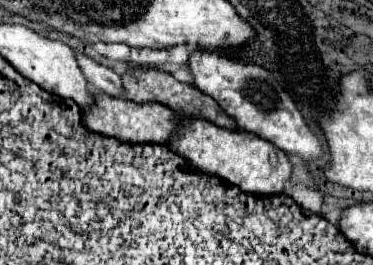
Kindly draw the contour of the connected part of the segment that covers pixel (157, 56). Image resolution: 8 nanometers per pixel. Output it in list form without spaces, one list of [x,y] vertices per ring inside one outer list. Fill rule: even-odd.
[[[132,48],[130,60],[138,66],[162,66],[168,62],[168,50],[154,50],[154,48]]]

